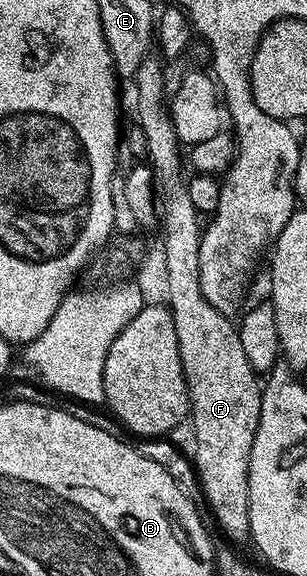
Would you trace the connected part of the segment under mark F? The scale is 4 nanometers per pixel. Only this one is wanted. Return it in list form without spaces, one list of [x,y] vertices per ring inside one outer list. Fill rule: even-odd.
[[[146,61],[137,70],[135,82],[137,82],[137,119],[141,122],[141,131],[145,134],[145,147],[149,150],[147,163],[153,170],[156,194],[162,204],[165,202],[165,236],[159,241],[159,247],[165,250],[167,255],[167,306],[175,321],[175,335],[179,337],[179,357],[189,390],[193,443],[197,446],[191,451],[191,458],[197,468],[197,480],[201,483],[204,502],[206,504],[209,502],[214,521],[221,526],[222,533],[230,539],[226,540],[233,545],[248,544],[250,542],[249,466],[251,449],[259,425],[263,387],[259,382],[258,372],[254,371],[251,361],[247,361],[247,353],[243,353],[243,341],[239,341],[237,323],[230,316],[219,313],[219,309],[215,309],[207,301],[207,297],[203,297],[203,289],[199,286],[199,245],[203,219],[191,202],[187,174],[185,175],[186,168],[183,166],[183,144],[165,99],[165,75],[152,61]]]

